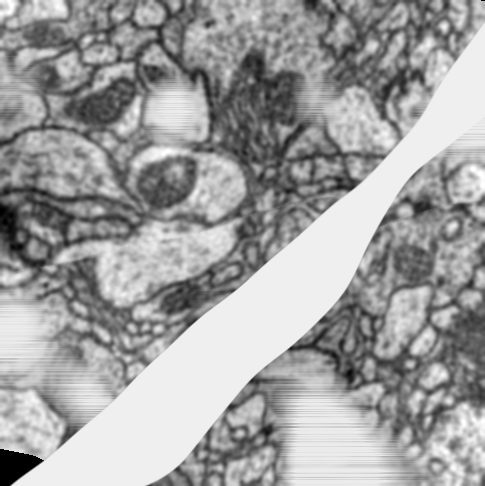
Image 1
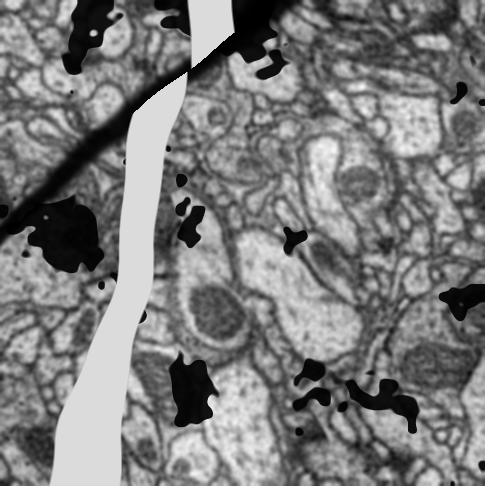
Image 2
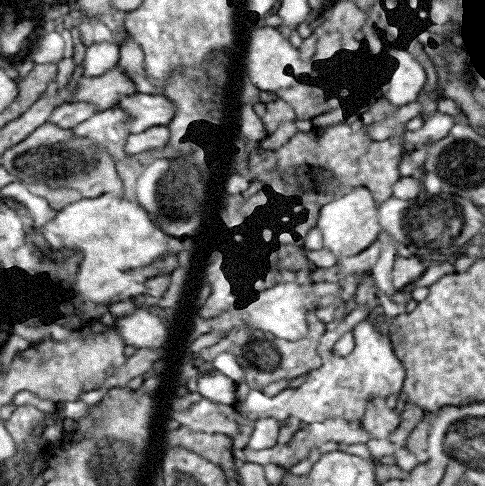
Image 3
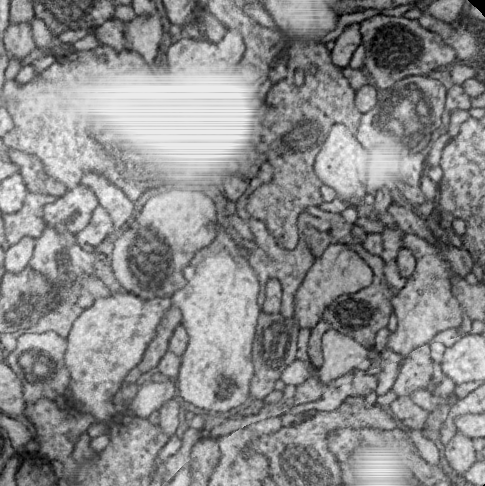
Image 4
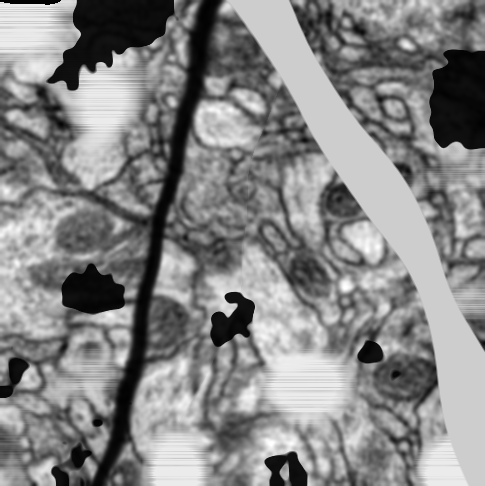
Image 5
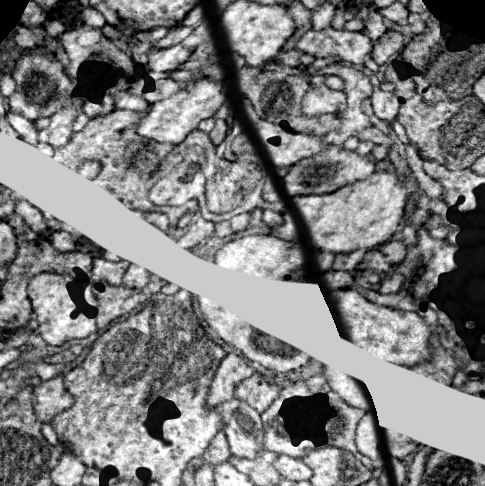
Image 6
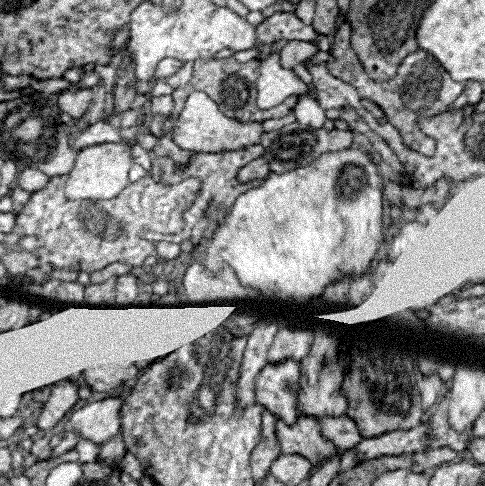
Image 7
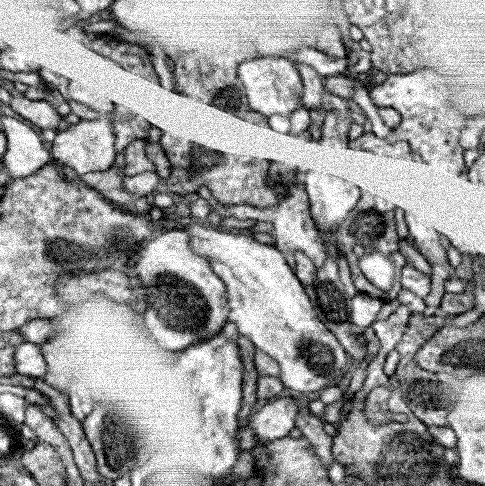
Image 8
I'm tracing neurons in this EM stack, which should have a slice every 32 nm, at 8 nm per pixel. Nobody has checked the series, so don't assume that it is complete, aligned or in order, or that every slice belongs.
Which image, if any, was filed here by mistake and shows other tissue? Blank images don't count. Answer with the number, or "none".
none

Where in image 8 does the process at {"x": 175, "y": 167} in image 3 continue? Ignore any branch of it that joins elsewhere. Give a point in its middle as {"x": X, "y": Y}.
{"x": 184, "y": 299}

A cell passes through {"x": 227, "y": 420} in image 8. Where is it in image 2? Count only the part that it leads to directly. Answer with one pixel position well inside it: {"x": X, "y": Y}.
{"x": 234, "y": 406}

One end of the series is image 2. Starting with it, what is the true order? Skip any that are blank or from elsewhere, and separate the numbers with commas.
2, 6, 1, 5, 4, 7, 3, 8

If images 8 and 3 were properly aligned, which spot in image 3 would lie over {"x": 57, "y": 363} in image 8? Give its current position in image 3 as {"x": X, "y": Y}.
{"x": 103, "y": 84}

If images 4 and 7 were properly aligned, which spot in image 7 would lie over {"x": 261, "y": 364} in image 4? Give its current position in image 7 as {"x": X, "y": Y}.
{"x": 316, "y": 148}

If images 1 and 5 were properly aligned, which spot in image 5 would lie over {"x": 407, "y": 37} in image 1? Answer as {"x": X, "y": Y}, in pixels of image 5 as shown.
{"x": 8, "y": 109}

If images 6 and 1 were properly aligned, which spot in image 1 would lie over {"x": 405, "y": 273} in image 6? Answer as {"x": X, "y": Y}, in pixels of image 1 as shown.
{"x": 18, "y": 229}

